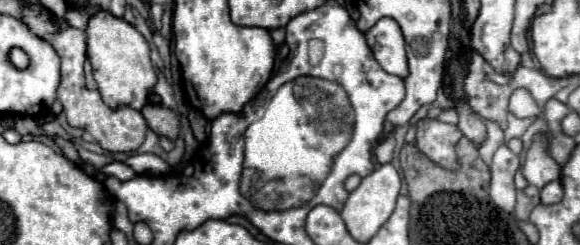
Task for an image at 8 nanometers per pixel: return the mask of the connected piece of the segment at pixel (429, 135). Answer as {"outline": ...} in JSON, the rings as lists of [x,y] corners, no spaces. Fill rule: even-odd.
{"outline":[[[423,118],[417,122],[417,146],[419,150],[433,160],[435,164],[455,170],[457,156],[455,156],[455,142],[461,138],[457,126],[445,124],[441,120]]]}

